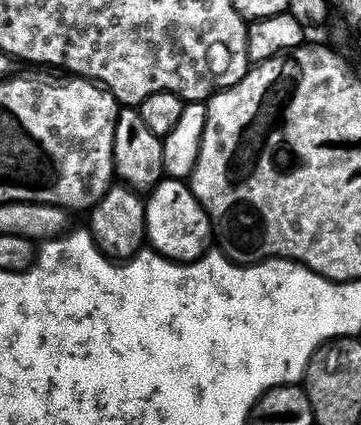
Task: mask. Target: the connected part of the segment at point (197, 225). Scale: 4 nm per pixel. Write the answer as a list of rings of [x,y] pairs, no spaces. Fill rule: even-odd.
[[[167,177],[153,187],[151,194],[146,203],[146,237],[157,253],[187,264],[211,253],[210,241],[216,238],[214,220],[185,181]]]

